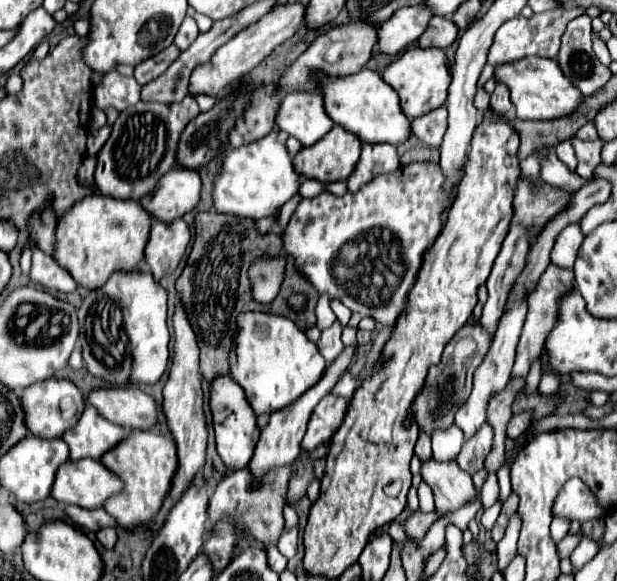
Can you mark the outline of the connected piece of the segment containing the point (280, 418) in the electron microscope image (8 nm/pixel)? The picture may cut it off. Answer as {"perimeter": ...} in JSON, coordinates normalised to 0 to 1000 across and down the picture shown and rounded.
{"perimeter":[[[575,594],[559,597],[556,608],[527,635],[527,645],[524,645],[501,673],[494,673],[494,680],[488,680],[488,687],[481,687],[481,694],[472,694],[468,701],[459,701],[459,704],[442,707],[442,711],[436,714],[436,728],[433,728],[429,738],[423,742],[423,752],[420,752],[417,769],[413,769],[413,783],[410,783],[407,797],[404,797],[404,804],[407,804],[407,811],[410,811],[413,821],[420,821],[420,818],[423,818],[426,811],[433,811],[436,804],[468,800],[468,797],[475,797],[475,793],[485,787],[485,780],[488,780],[488,756],[491,756],[491,749],[494,749],[494,735],[498,735],[498,728],[501,728],[501,714],[507,711],[511,697],[514,697],[530,676],[536,676],[536,670],[546,663],[546,656],[549,656],[549,652],[556,649],[556,642],[566,635],[569,614],[572,614],[575,601],[579,601]]]}

